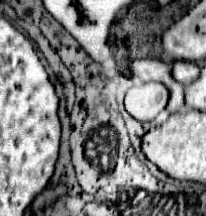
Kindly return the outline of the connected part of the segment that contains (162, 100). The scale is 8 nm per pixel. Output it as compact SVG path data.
M144 83L126 93L126 111L138 121L152 121L168 103L168 91L162 83Z

